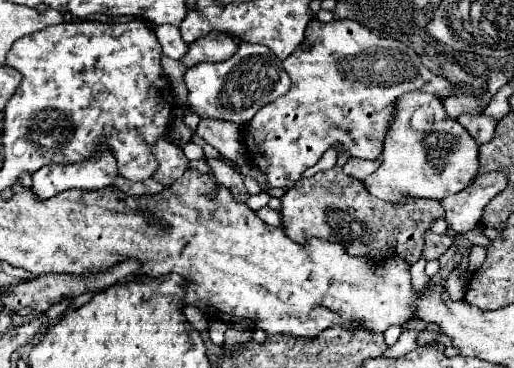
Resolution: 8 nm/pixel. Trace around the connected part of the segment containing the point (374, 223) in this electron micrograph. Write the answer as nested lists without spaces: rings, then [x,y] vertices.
[[[339,165],[329,171],[319,171],[313,177],[303,177],[287,189],[281,197],[283,229],[295,243],[305,245],[311,237],[325,241],[337,241],[353,257],[369,257],[375,263],[383,263],[385,257],[401,257],[405,261],[419,259],[423,251],[423,233],[429,231],[429,225],[443,217],[441,201],[433,199],[415,199],[407,197],[401,203],[387,203],[371,193],[365,185],[345,175]]]

